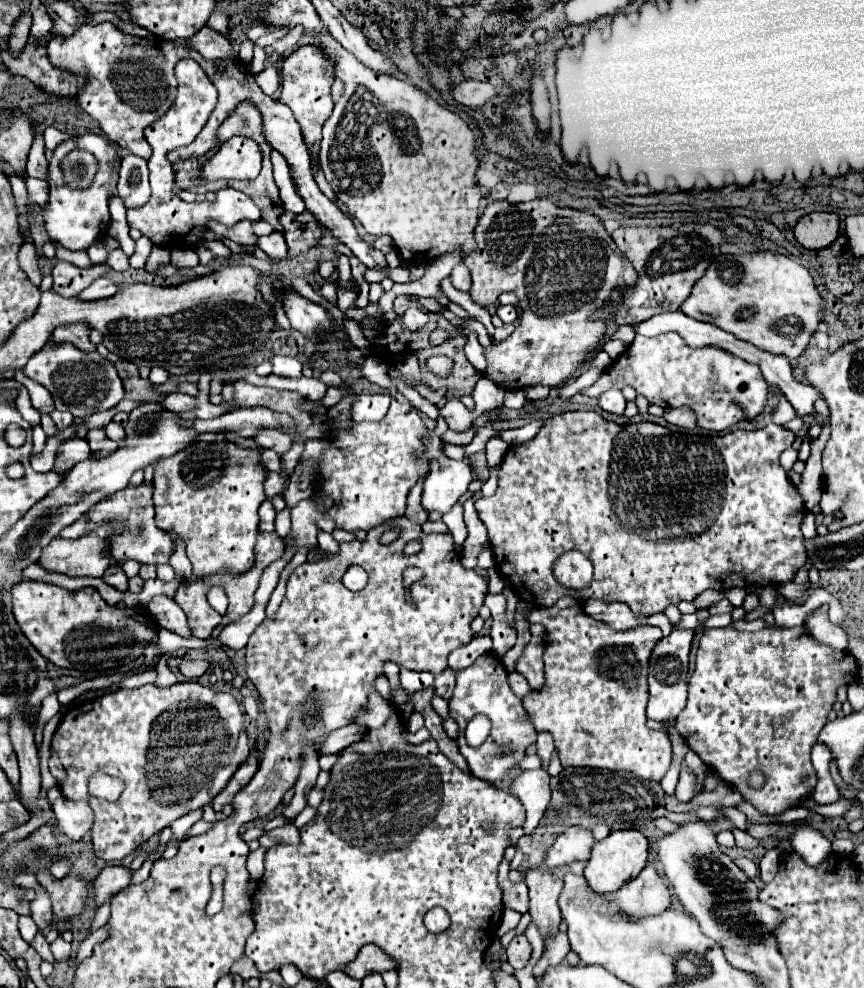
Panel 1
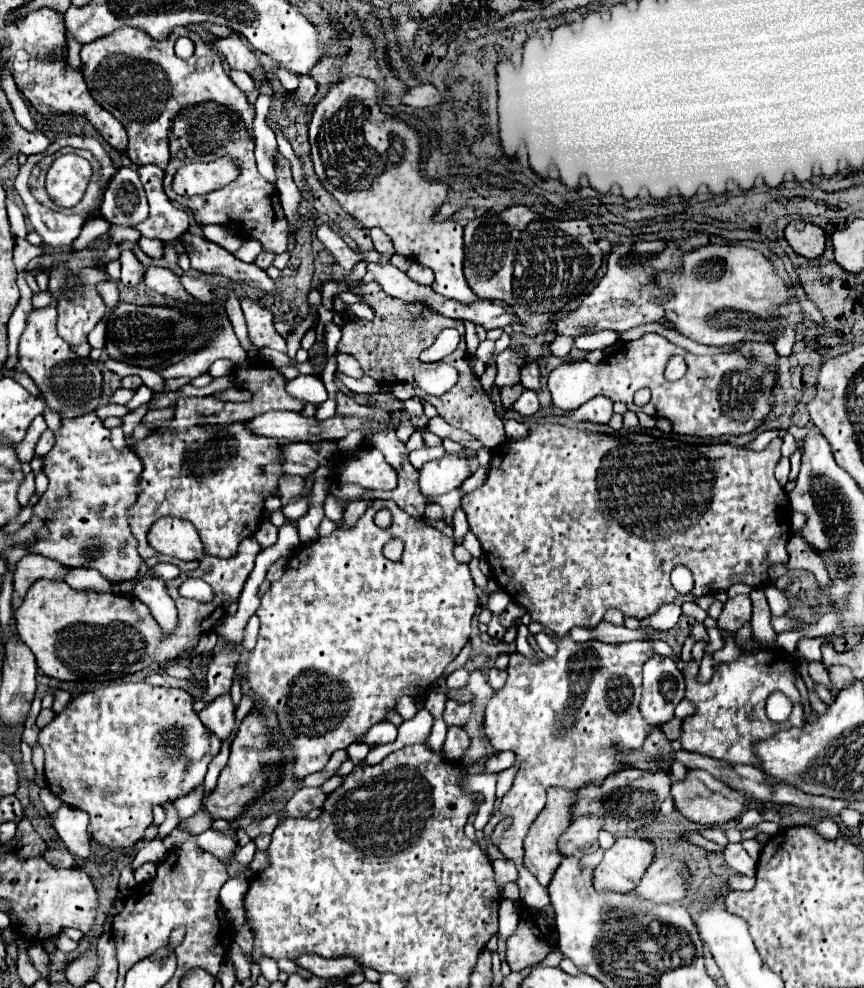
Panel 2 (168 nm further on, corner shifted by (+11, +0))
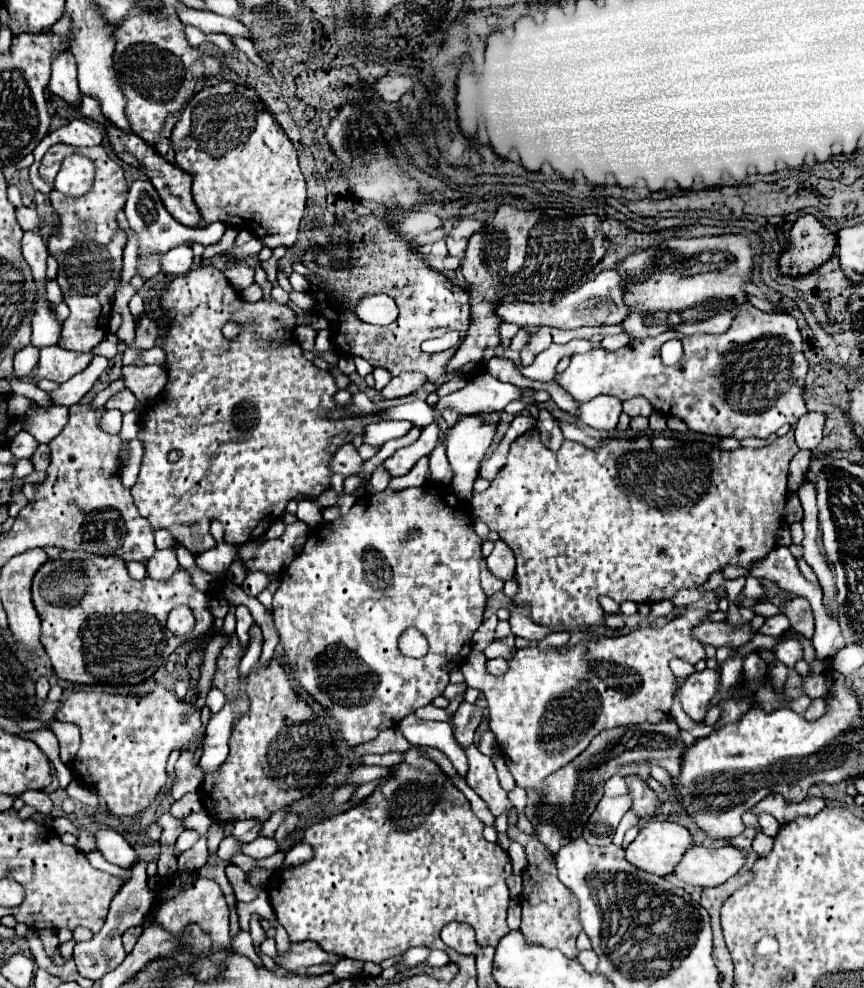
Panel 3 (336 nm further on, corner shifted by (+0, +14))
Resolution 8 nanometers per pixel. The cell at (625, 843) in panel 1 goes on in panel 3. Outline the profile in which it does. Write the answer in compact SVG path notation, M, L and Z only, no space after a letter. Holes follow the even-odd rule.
M651 822L625 848L625 858L639 870L665 876L673 872L691 844L691 834L681 824Z

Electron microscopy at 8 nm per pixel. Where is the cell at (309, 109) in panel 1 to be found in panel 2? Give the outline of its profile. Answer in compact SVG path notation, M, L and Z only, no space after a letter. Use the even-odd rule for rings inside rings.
M302 74L302 76L300 76L300 86L298 86L298 90L292 92L290 98L292 98L298 106L308 106L308 108L310 108L312 98L314 98L316 92L318 92L316 82L314 82L308 74Z

